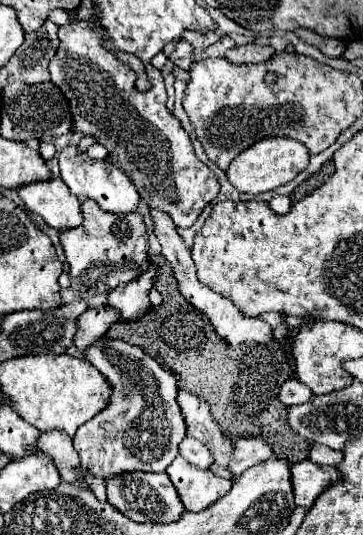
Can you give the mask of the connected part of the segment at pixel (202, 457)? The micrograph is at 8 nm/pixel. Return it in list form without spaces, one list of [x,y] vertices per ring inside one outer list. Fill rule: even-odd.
[[[184,438],[178,444],[178,450],[180,450],[180,456],[196,468],[208,468],[212,464],[212,456],[210,456],[208,448],[204,444],[200,444],[196,438]]]

